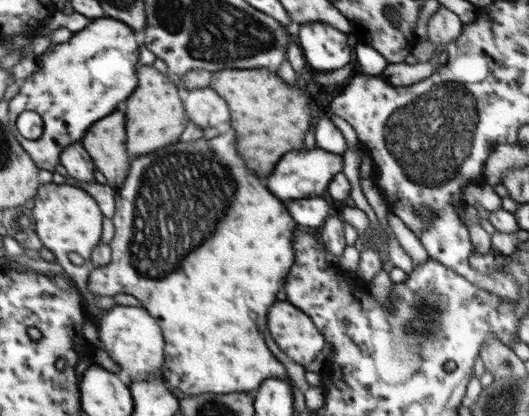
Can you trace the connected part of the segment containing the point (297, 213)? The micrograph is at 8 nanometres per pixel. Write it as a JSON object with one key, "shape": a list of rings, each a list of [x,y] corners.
{"shape":[[[322,197],[300,198],[286,203],[288,214],[299,228],[321,227],[329,216],[330,206]]]}

